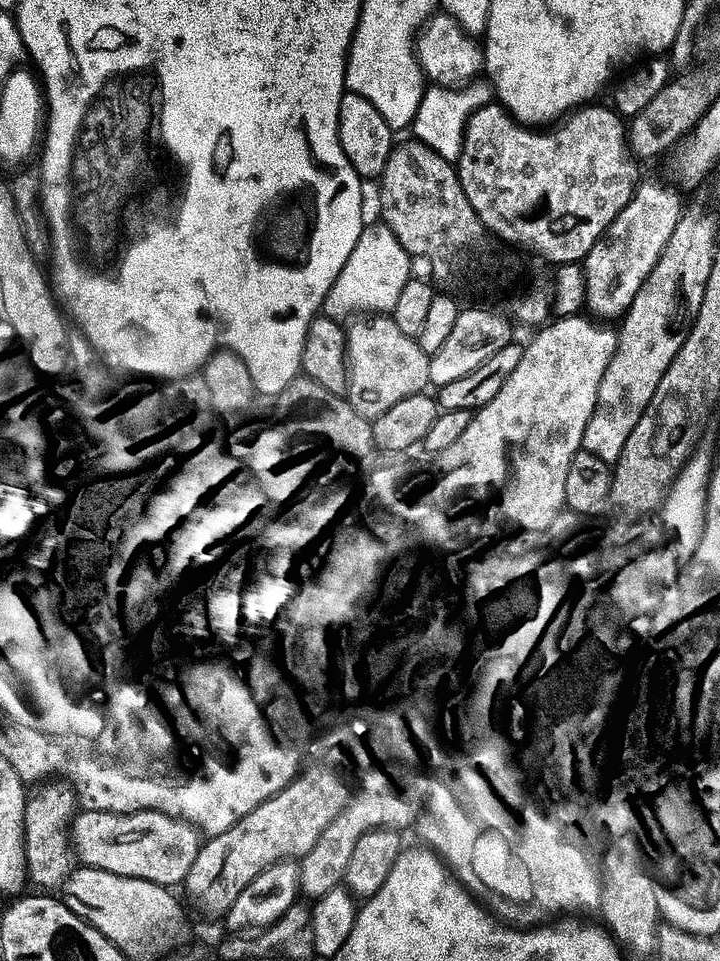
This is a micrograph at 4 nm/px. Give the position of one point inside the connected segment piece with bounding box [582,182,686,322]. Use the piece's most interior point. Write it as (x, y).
(624, 258)

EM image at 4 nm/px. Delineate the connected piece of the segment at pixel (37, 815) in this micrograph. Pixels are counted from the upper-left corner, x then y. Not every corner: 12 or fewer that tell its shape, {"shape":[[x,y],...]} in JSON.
{"shape":[[45,783],[29,795],[25,852],[33,889],[63,889],[78,864],[78,797]]}

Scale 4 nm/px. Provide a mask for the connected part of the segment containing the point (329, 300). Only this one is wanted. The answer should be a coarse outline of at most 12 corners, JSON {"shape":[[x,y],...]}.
{"shape":[[369,223],[323,315],[391,314],[414,258]]}

